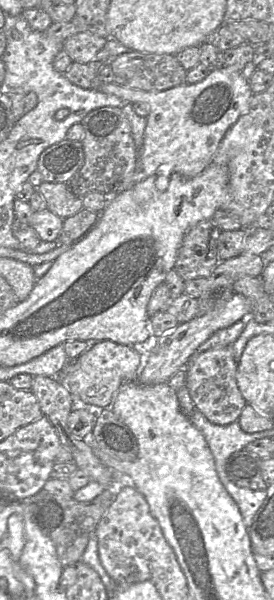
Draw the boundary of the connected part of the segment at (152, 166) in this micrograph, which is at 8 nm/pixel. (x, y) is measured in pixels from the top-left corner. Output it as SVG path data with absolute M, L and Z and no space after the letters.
M225 67L212 70L198 83L185 83L164 91L130 89L114 82L101 84L98 90L129 103L149 106L142 147L142 164L147 177L156 175L157 168L165 163L173 164L173 173L186 178L200 174L212 162L229 128L249 110L253 95L242 73Z

